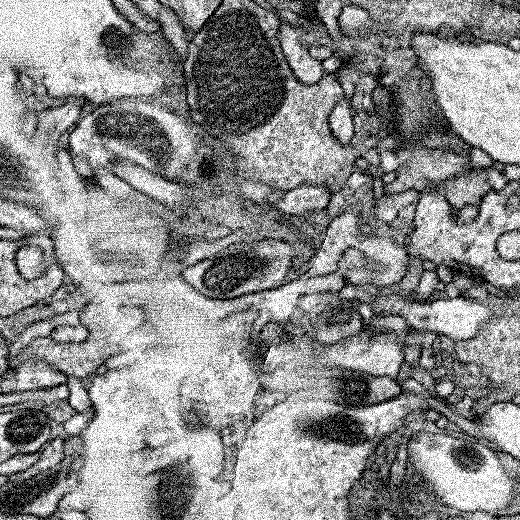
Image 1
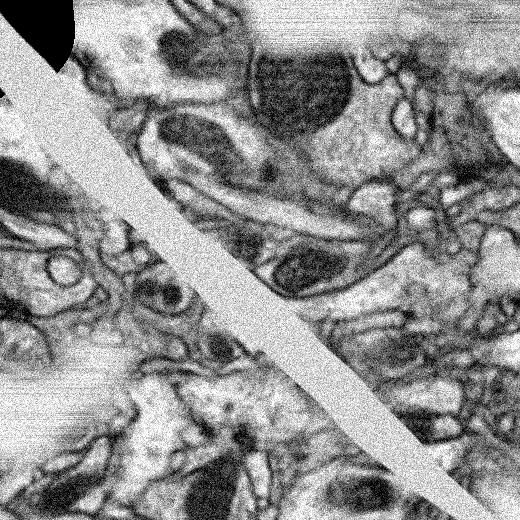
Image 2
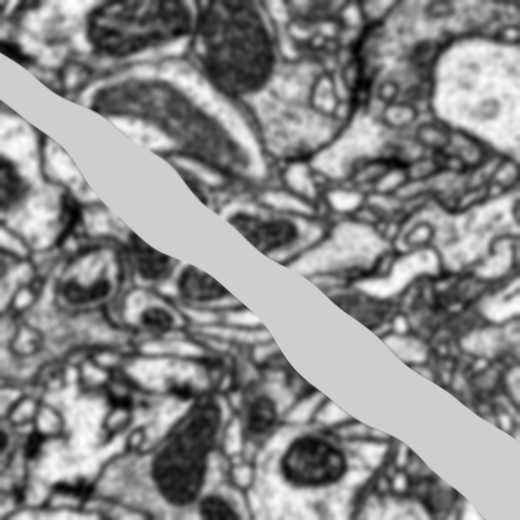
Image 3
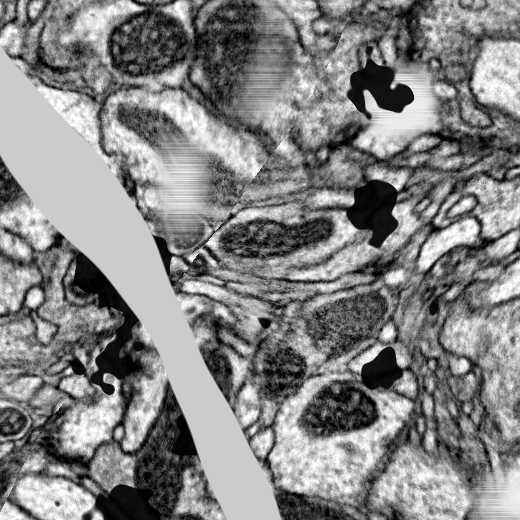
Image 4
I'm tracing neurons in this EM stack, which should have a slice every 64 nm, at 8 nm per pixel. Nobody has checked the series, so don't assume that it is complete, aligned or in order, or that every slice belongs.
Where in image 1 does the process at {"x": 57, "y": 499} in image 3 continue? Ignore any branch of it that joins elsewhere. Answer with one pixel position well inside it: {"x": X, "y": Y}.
{"x": 75, "y": 518}

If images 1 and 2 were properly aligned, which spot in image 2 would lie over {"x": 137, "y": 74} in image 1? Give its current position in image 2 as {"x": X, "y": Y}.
{"x": 199, "y": 78}

